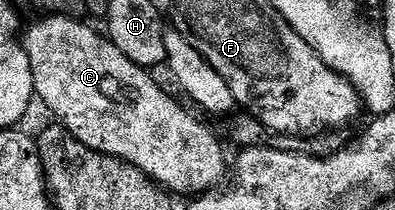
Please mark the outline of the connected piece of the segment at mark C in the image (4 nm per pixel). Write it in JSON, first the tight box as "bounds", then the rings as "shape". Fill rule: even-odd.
{"bounds":[23,16,227,194],"shape":[[[45,16],[37,22],[29,31],[23,34],[23,45],[25,52],[31,62],[31,76],[33,77],[33,93],[42,102],[51,113],[54,114],[56,121],[65,129],[71,132],[71,136],[75,136],[83,144],[87,144],[87,148],[103,152],[112,158],[121,158],[124,162],[130,162],[132,166],[138,166],[140,170],[148,176],[152,182],[156,182],[158,186],[166,191],[177,194],[189,194],[194,192],[213,192],[218,189],[226,181],[227,166],[225,170],[225,154],[221,151],[221,146],[217,143],[217,138],[196,118],[196,113],[188,114],[167,91],[161,90],[161,86],[152,78],[150,71],[144,66],[137,66],[131,60],[127,60],[127,56],[123,56],[123,52],[119,52],[119,48],[115,48],[115,44],[110,42],[104,33],[96,34],[91,27],[85,22],[76,22],[73,18],[61,18],[62,16]]]}

